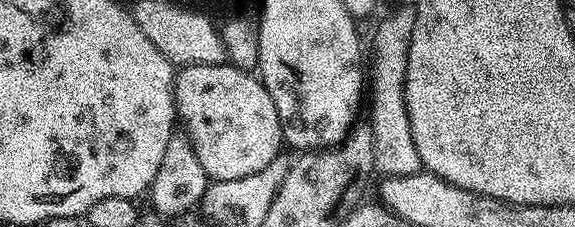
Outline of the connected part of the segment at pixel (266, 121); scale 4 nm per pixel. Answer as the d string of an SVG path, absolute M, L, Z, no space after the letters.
M228 62L223 64L186 64L176 73L173 82L173 103L176 115L179 117L180 123L181 120L185 123L186 129L184 128L184 131L195 146L195 154L199 158L205 175L209 177L210 181L247 178L247 174L256 174L257 171L263 170L263 166L267 166L267 162L271 162L271 158L275 158L283 151L283 129L281 127L281 119L279 118L279 110L275 110L275 102L271 98L271 94L267 94L267 90L262 86L260 79L252 71L237 68Z

